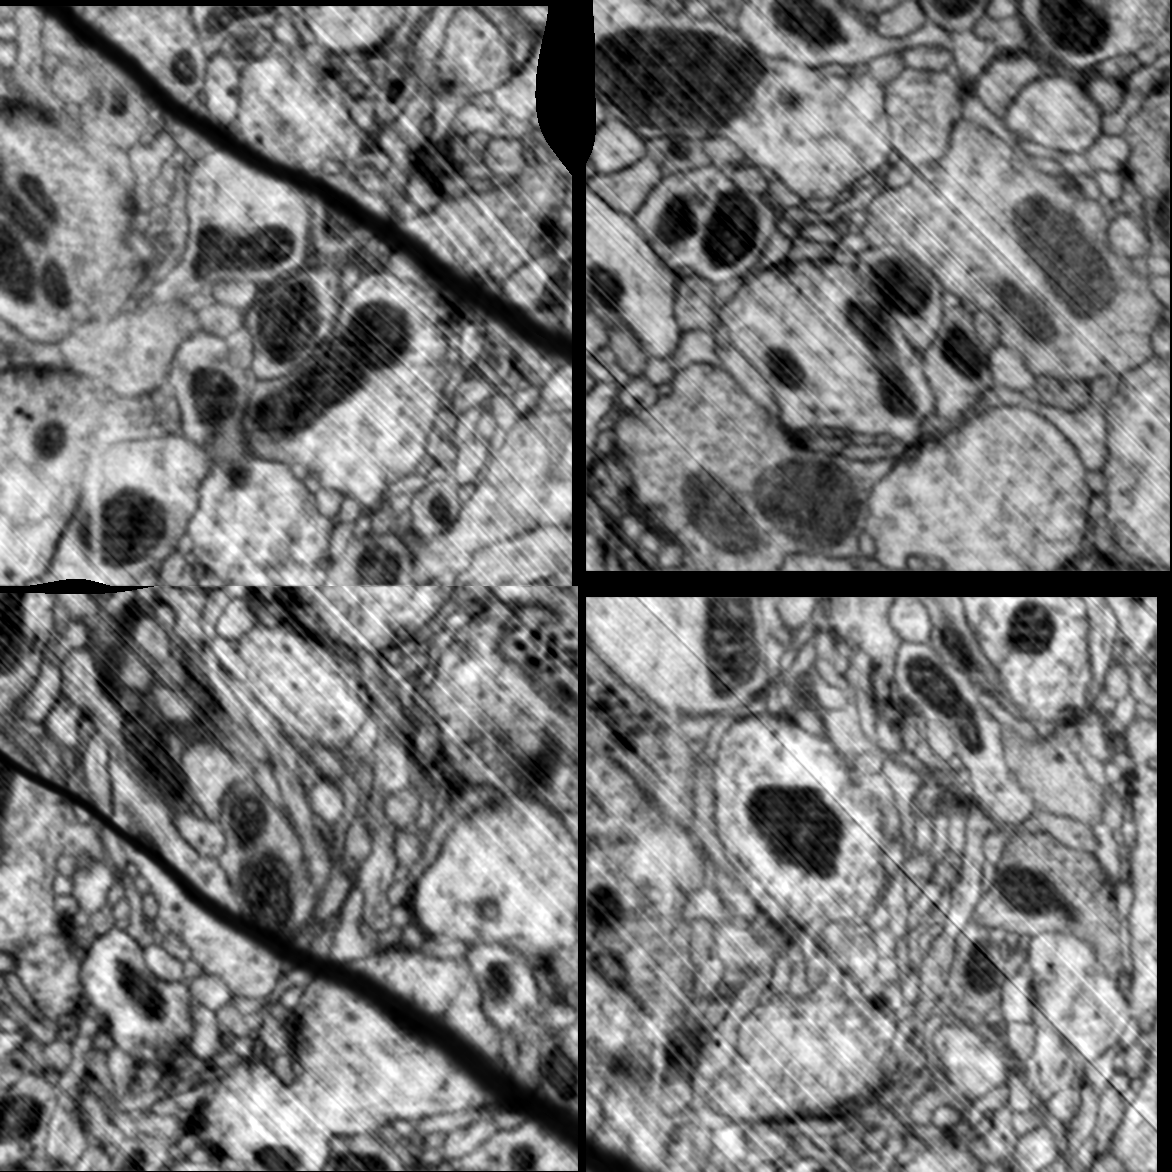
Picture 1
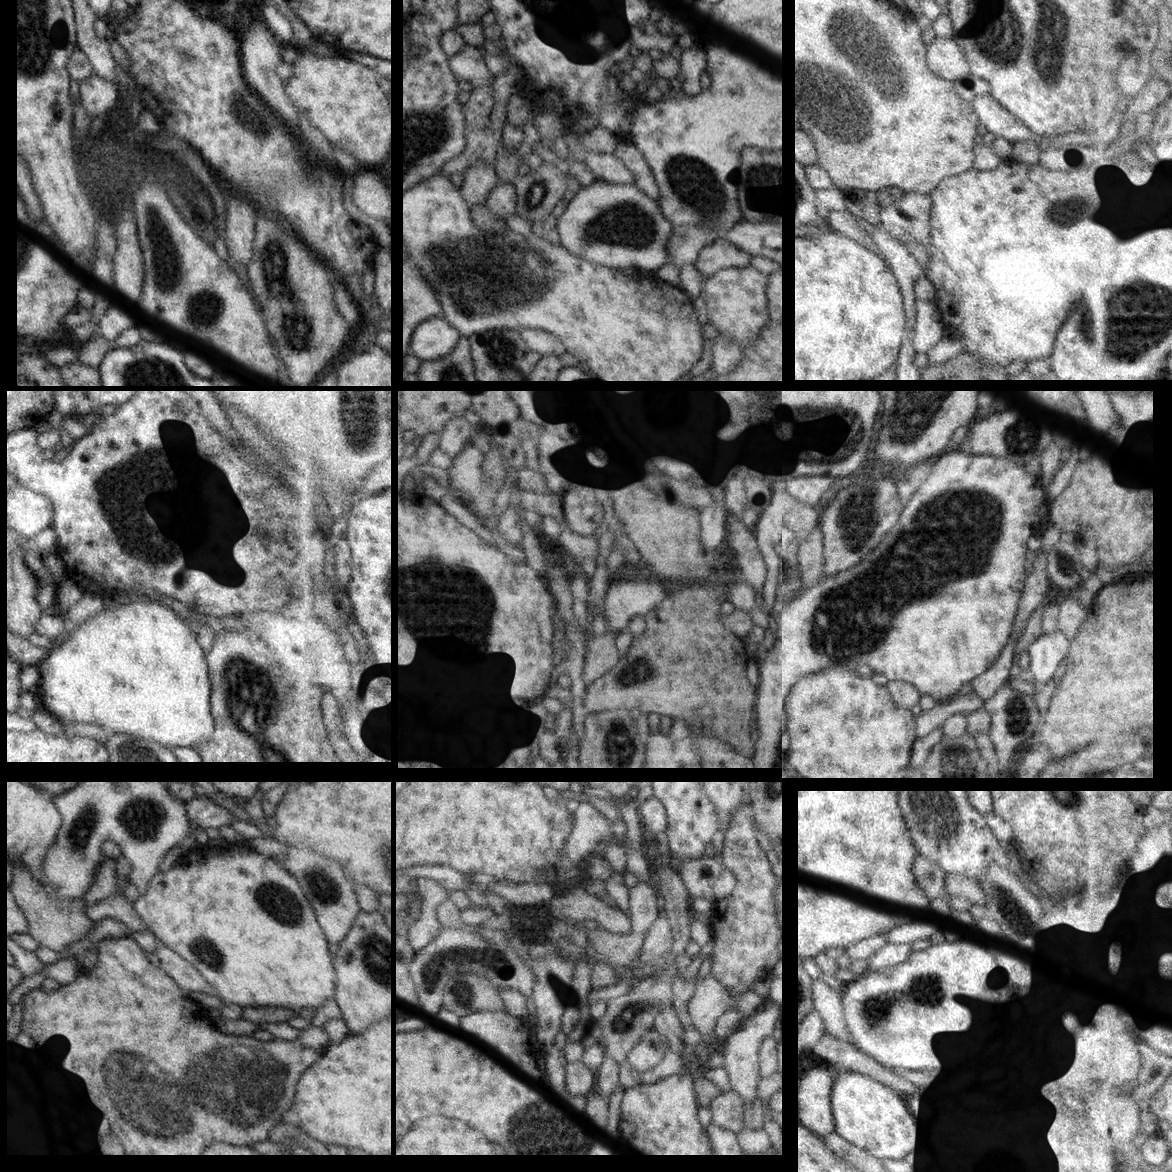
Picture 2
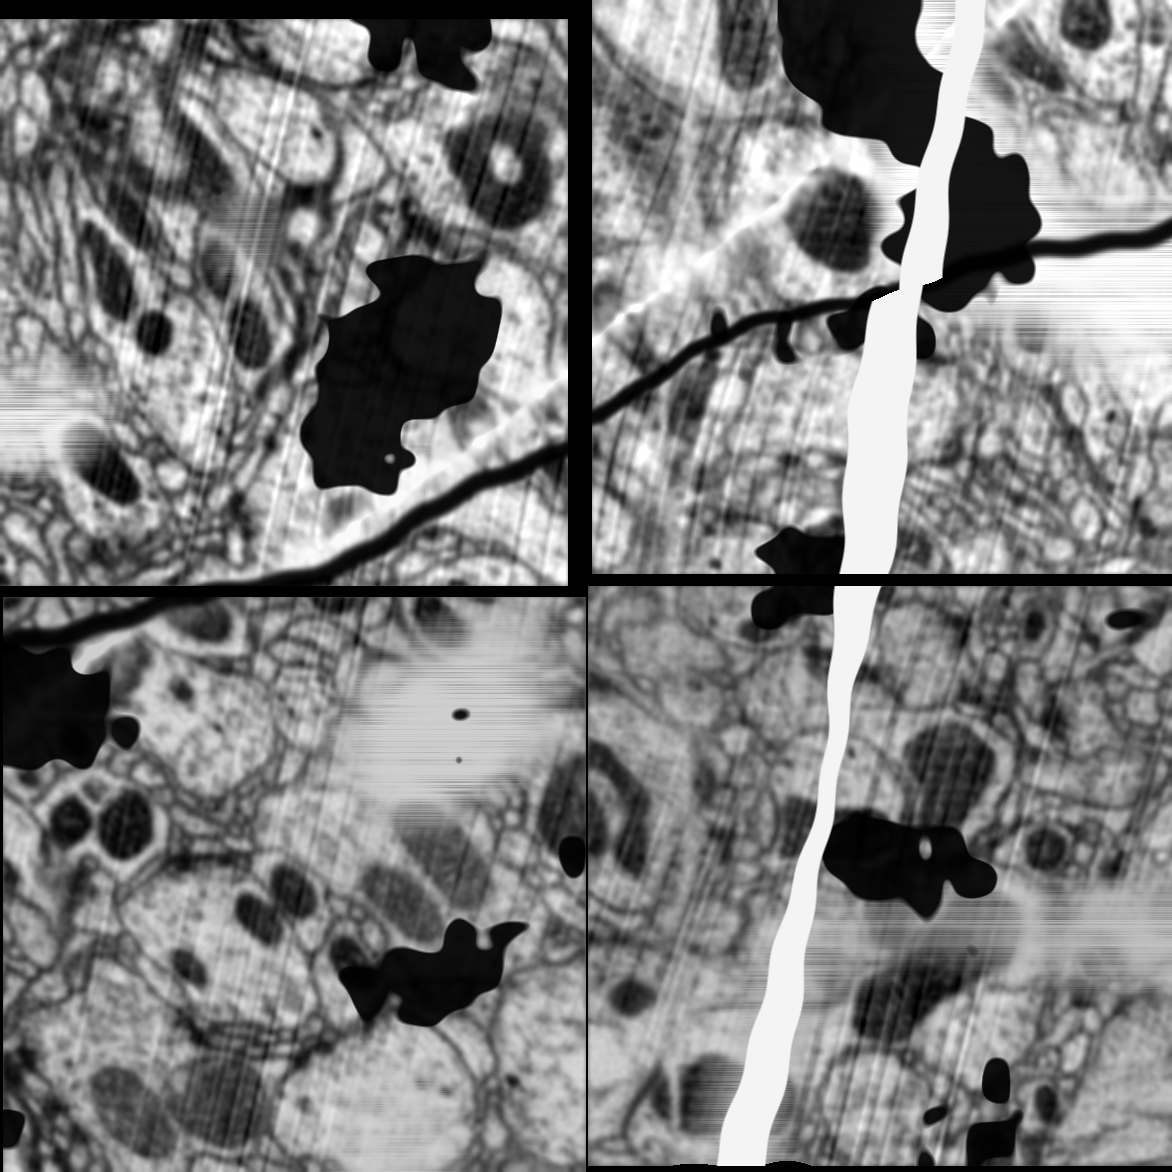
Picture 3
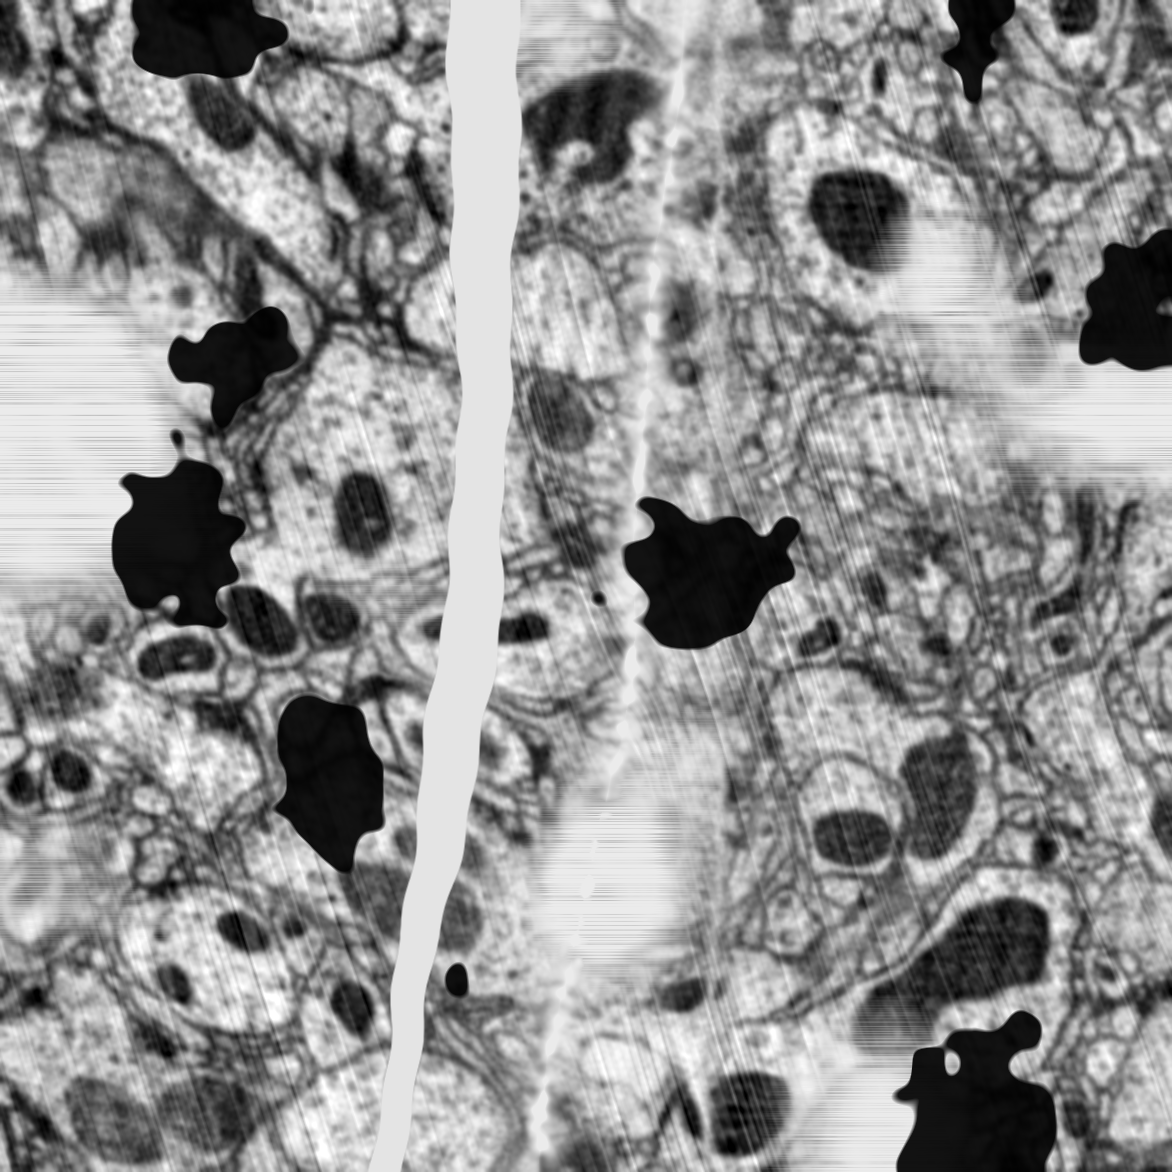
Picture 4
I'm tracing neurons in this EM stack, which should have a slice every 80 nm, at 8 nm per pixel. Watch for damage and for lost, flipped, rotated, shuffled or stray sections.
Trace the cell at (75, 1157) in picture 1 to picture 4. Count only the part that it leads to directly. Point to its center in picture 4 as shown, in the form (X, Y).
(41, 623)

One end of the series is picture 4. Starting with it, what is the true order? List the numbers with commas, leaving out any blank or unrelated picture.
4, 2, 3, 1

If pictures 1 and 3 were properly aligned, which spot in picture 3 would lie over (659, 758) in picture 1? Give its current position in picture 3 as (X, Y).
(672, 161)

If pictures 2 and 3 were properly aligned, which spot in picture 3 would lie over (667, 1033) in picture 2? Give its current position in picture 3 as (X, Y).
(1086, 628)

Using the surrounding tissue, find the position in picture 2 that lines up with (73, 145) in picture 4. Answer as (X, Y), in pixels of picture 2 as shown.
(92, 137)

